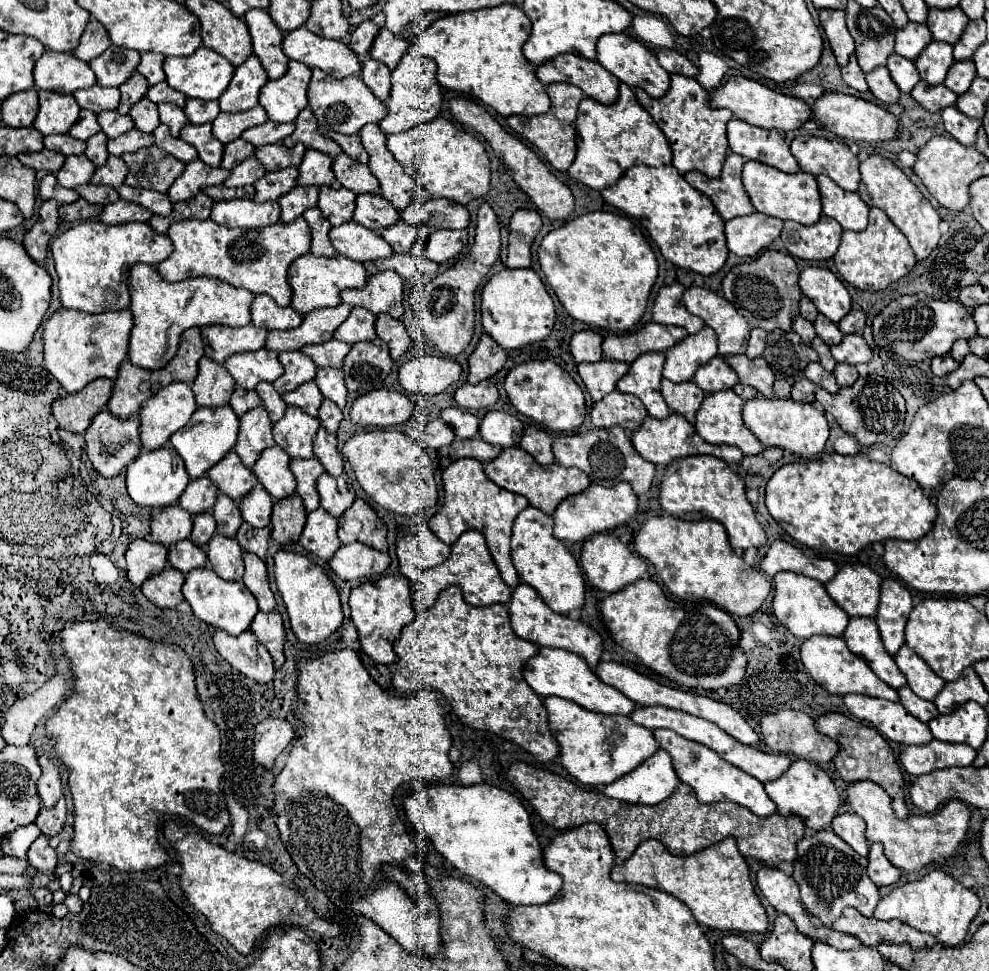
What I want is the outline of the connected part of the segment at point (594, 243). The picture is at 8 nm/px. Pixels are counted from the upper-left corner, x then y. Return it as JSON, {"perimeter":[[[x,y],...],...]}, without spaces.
{"perimeter":[[[589,212],[551,230],[539,244],[539,264],[559,302],[575,320],[611,332],[629,330],[639,322],[657,280],[657,258],[643,232],[627,216],[611,212]]]}

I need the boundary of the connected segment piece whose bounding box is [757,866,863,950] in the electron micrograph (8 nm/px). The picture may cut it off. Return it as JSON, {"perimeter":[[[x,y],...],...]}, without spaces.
{"perimeter":[[[763,866],[763,868],[757,872],[757,886],[761,888],[761,892],[763,892],[763,896],[769,900],[769,904],[771,904],[777,912],[787,914],[787,916],[797,924],[797,930],[803,932],[805,936],[809,936],[809,938],[813,938],[813,940],[819,940],[819,942],[823,942],[823,944],[829,944],[829,946],[833,946],[833,948],[839,948],[839,950],[849,950],[849,948],[859,948],[859,946],[863,946],[855,936],[845,934],[845,932],[837,932],[837,930],[825,926],[825,924],[823,924],[821,920],[817,920],[815,916],[811,916],[811,914],[803,908],[803,902],[801,902],[801,898],[799,898],[799,886],[797,886],[797,882],[795,882],[791,876],[783,874],[779,868]]]}

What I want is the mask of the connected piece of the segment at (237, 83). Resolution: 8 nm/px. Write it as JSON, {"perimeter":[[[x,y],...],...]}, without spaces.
{"perimeter":[[[249,56],[241,66],[235,68],[233,80],[219,96],[221,112],[245,112],[253,106],[257,106],[259,90],[267,82],[267,74],[259,62],[257,56]]]}

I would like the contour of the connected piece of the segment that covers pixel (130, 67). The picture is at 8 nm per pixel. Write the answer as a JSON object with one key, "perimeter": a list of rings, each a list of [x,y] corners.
{"perimeter":[[[111,44],[101,56],[89,62],[101,86],[121,86],[137,68],[139,52]]]}

